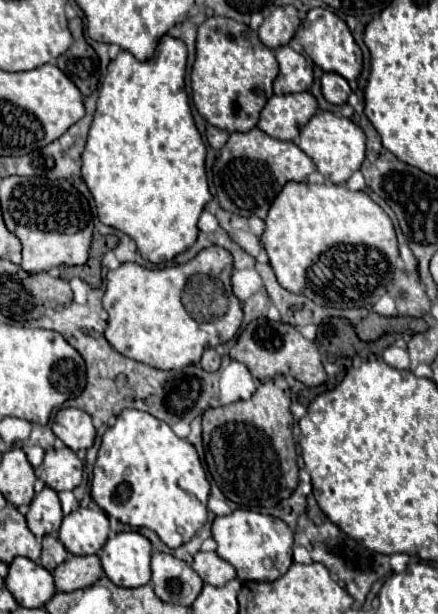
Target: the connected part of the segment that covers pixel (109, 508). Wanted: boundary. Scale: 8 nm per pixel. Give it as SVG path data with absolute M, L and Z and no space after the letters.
M124 409L118 415L116 425L104 433L98 459L94 465L92 499L110 517L116 517L118 521L132 525L132 527L148 527L168 547L176 549L182 543L188 543L206 523L208 495L210 495L210 483L206 479L204 467L198 459L194 445L188 443L186 439L180 439L170 429L170 425L158 421L150 413L144 413L138 409Z

